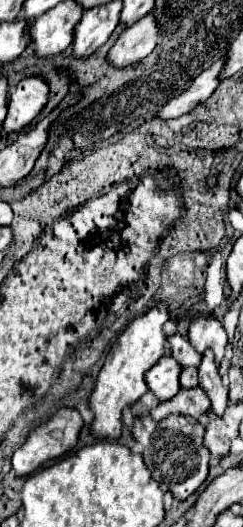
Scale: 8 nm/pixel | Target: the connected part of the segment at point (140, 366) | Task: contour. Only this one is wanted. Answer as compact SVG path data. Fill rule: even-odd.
M158 303L144 315L136 317L128 323L128 327L116 337L114 345L110 347L104 367L98 373L96 389L90 397L90 409L94 413L92 433L98 437L118 439L122 431L122 409L126 405L132 405L138 397L142 397L148 391L148 385L144 381L144 373L164 355L166 349L166 333L164 323L170 319L168 305Z

